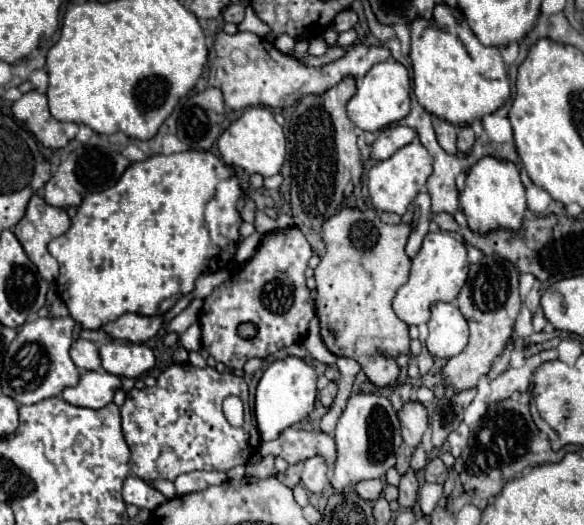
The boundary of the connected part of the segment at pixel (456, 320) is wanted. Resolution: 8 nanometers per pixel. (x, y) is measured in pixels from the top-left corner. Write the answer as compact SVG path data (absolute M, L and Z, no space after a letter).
M435 302L431 306L429 336L425 340L435 358L453 358L465 350L469 338L467 320L453 302Z

